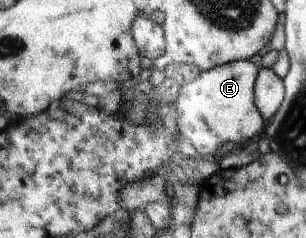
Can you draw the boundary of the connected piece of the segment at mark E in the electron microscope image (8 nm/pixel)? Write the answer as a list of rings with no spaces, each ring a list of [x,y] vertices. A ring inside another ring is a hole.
[[[233,61],[219,65],[200,75],[179,89],[176,111],[178,133],[201,154],[211,157],[227,142],[246,144],[258,139],[267,127],[267,121],[255,105],[255,84],[260,69],[251,61]]]

